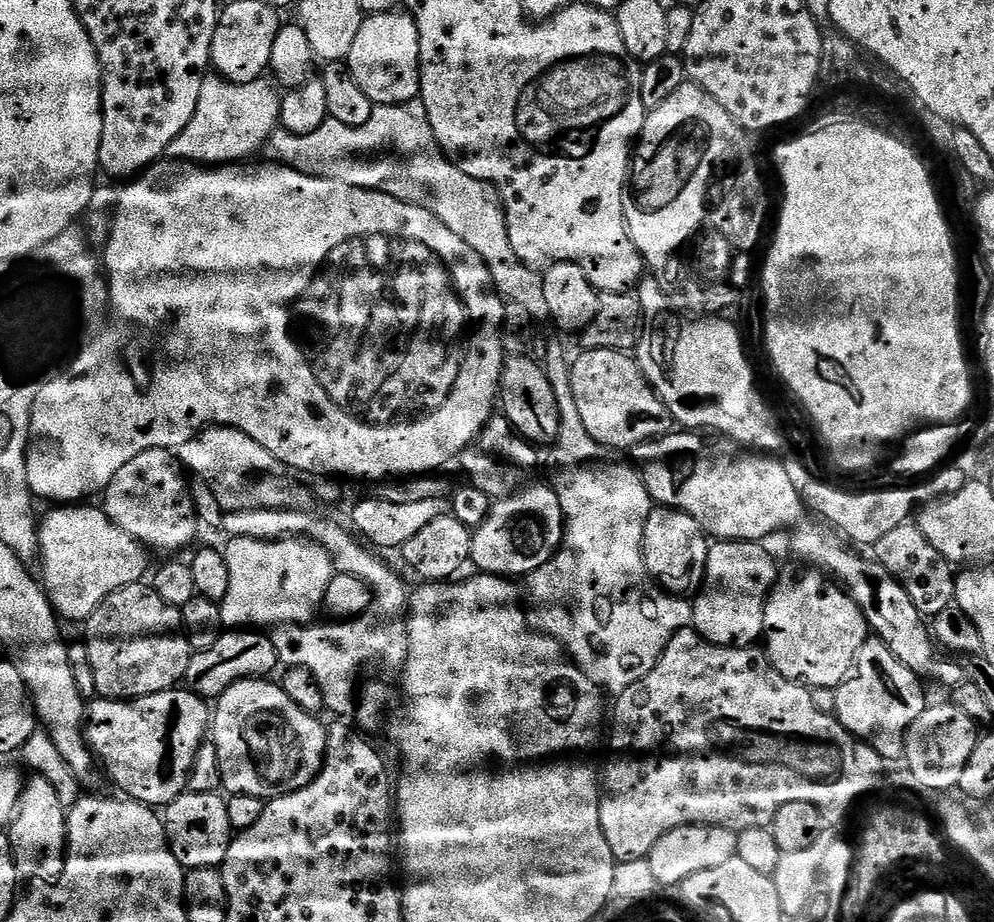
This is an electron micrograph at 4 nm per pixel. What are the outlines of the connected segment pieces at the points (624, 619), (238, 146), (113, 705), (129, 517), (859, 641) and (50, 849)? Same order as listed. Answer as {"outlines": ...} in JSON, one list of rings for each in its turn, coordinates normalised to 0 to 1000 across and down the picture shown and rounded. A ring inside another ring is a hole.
{"outlines":[[[[565,374],[552,375],[549,402],[553,419],[557,419],[557,432],[561,432],[563,454],[561,475],[554,483],[555,491],[551,495],[549,521],[561,536],[561,544],[567,554],[567,589],[553,610],[530,626],[529,646],[535,650],[536,659],[533,672],[542,684],[563,695],[579,721],[609,752],[623,753],[638,744],[638,740],[650,735],[650,731],[658,727],[662,714],[666,714],[674,692],[695,678],[696,655],[669,641],[652,620],[647,603],[647,576],[658,543],[643,511],[635,502],[615,503],[613,487],[594,475],[594,466],[586,462],[586,449],[581,449],[581,440],[577,437],[575,396],[572,387],[567,387]]],[[[206,81],[203,102],[199,102],[199,119],[195,128],[191,128],[187,141],[171,154],[168,168],[198,180],[225,180],[257,170],[254,168],[267,159],[282,132],[283,101],[274,100],[275,92],[268,88],[263,85],[251,91],[236,91],[224,82]]],[[[185,744],[137,759],[97,757],[88,765],[85,800],[93,819],[109,836],[126,864],[150,874],[175,870],[189,852],[191,835],[211,794],[206,756]]],[[[152,486],[139,497],[131,497],[103,535],[105,556],[127,579],[131,579],[150,597],[177,601],[197,581],[199,564],[194,556],[190,522],[172,489]]],[[[817,614],[793,616],[784,621],[781,634],[773,646],[769,663],[768,697],[771,700],[773,715],[793,738],[808,740],[816,745],[842,747],[853,736],[864,711],[867,701],[875,692],[875,682],[867,662],[859,649],[849,641],[840,628]]],[[[32,839],[27,843],[20,874],[6,902],[17,947],[21,951],[55,952],[62,948],[68,923],[68,882],[58,870],[58,860],[46,844]]]]}

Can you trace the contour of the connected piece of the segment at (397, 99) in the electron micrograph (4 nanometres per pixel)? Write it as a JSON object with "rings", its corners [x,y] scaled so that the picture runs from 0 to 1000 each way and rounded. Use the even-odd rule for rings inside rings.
{"rings":[[[406,11],[367,16],[348,68],[352,80],[356,80],[356,89],[364,93],[364,102],[368,102],[375,114],[406,113],[420,107],[423,103],[423,38],[418,20]]]}

